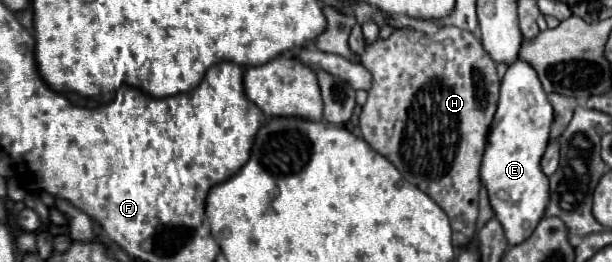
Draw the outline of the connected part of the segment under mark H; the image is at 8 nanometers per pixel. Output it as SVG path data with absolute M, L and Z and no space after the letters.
M357 23L351 31L349 47L353 53L361 55L363 67L373 75L369 97L359 117L363 139L373 151L389 159L409 183L425 191L447 213L453 229L453 245L467 245L475 235L477 195L481 187L479 169L499 99L495 63L473 33L457 27L441 27L435 35L407 27L393 31L389 39L377 39L367 47L361 35L361 25Z

